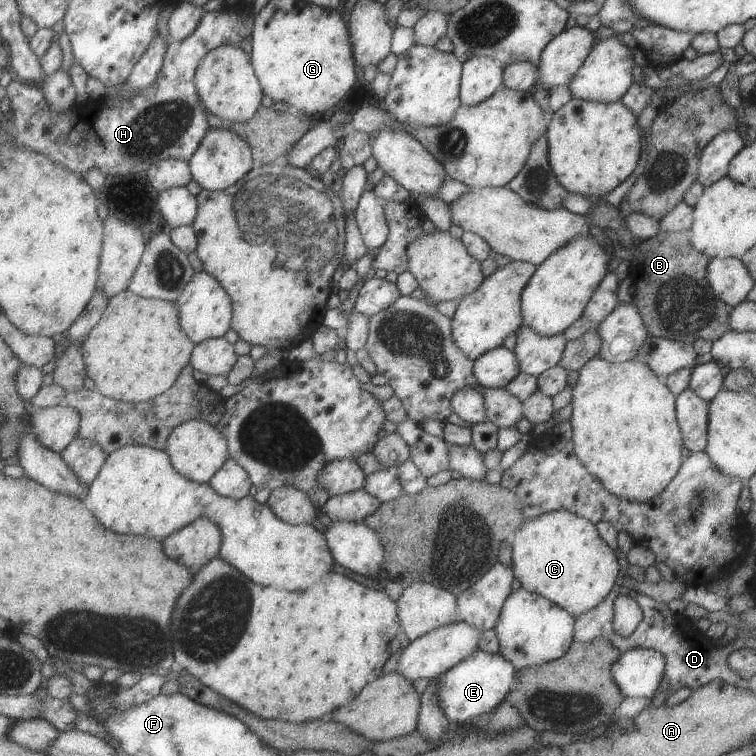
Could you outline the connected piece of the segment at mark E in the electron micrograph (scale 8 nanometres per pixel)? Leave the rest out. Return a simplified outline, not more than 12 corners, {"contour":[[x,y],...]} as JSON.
{"contour":[[477,650],[438,677],[453,722],[495,710],[518,686],[499,654]]}

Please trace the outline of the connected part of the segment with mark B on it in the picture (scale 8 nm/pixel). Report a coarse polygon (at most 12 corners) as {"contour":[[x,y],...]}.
{"contour":[[687,230],[636,245],[632,303],[649,335],[713,342],[732,307]]}

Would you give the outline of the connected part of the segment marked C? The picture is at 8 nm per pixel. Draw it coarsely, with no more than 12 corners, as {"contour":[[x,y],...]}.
{"contour":[[557,509],[514,528],[521,588],[576,617],[616,584],[616,553]]}

